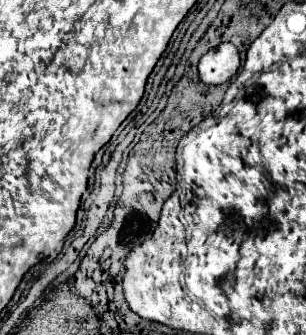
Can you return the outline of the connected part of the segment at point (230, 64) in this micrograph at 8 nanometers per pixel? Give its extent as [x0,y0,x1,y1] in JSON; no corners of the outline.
[198,42,240,84]

